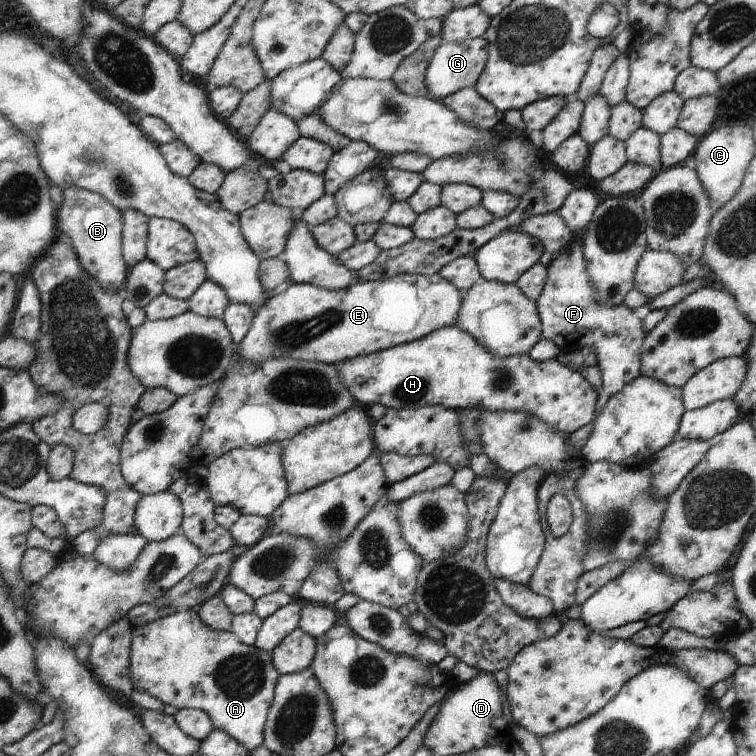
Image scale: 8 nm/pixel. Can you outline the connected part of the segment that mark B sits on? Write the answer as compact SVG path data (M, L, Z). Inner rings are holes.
M74 186L63 189L62 202L62 205L57 208L57 228L58 231L66 234L72 240L70 245L74 250L74 254L78 256L78 262L84 268L84 272L90 274L92 278L96 278L100 282L100 286L104 288L122 289L123 284L126 282L126 272L129 270L122 254L123 212L118 208L114 208L104 196Z

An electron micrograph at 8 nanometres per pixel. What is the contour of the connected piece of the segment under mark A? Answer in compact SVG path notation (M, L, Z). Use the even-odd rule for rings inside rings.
M183 609L156 622L133 627L129 664L133 689L144 690L168 706L203 710L215 729L232 736L246 750L251 751L263 745L267 714L280 675L272 664L271 653L254 645L242 644L232 631L210 628L201 622L197 609Z

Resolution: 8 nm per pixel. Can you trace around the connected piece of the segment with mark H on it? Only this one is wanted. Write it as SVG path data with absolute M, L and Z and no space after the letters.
M447 326L440 330L435 330L432 334L424 336L422 340L414 340L408 344L401 344L384 350L384 352L374 352L374 354L368 354L368 356L358 356L358 358L352 358L352 360L346 360L346 362L340 362L336 365L338 368L338 374L342 376L344 386L348 388L348 392L352 394L352 398L360 404L364 404L366 408L370 408L372 404L380 404L385 409L390 410L402 410L402 409L419 409L428 405L440 405L447 409L455 411L466 410L466 408L478 408L483 411L508 411L508 412L526 412L526 414L532 414L536 418L540 418L544 424L548 424L548 428L560 432L562 436L569 436L572 432L590 424L594 418L596 418L596 400L598 400L598 394L589 380L586 380L582 376L581 372L576 372L568 366L560 364L556 359L550 359L546 361L534 361L528 355L510 356L508 358L498 358L494 354L490 354L488 350L484 350L468 332L464 332L461 328Z

